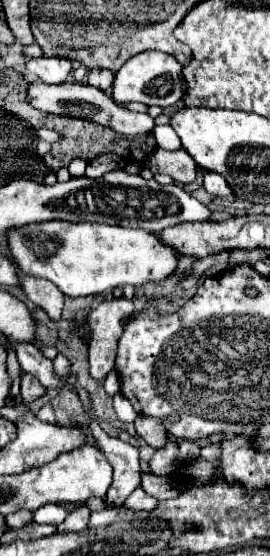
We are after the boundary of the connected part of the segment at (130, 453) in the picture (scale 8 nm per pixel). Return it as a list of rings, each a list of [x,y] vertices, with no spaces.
[[[90,422],[92,438],[96,440],[96,448],[104,454],[104,458],[114,468],[114,480],[106,494],[108,506],[122,506],[124,500],[140,486],[140,462],[138,462],[138,448],[122,442],[118,438],[108,436],[100,430],[98,422]]]

